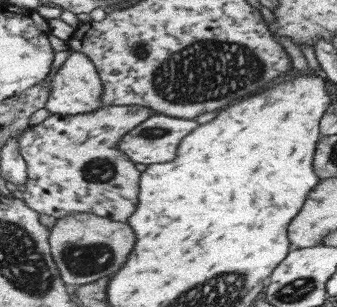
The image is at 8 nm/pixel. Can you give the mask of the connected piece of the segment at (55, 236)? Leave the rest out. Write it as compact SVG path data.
M71 213L59 217L48 229L49 253L66 286L77 287L100 277L113 275L133 245L133 233L127 223L110 221L89 213Z

